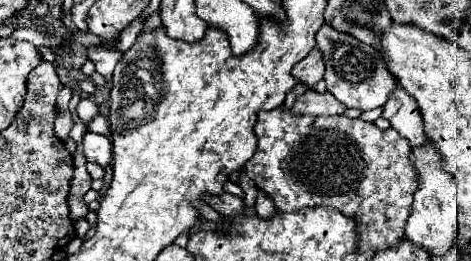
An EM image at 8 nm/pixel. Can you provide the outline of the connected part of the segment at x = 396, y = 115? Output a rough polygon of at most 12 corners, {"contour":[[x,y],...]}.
{"contour":[[396,86],[382,106],[394,130],[412,146],[426,142],[414,98]]}

